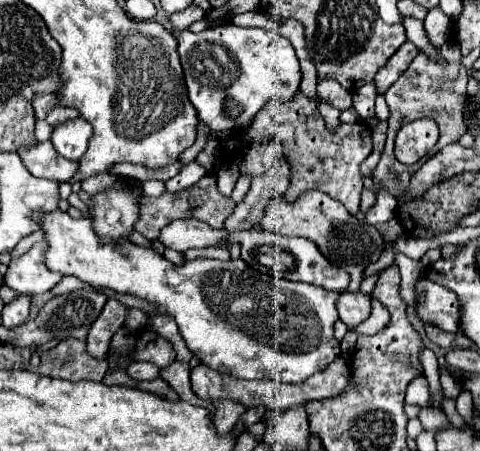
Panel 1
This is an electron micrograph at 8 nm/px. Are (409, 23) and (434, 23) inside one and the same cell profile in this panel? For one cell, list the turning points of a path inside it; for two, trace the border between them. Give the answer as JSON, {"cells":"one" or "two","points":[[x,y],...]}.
{"cells":"two","points":[[423,21],[424,31],[426,32],[426,35],[429,36],[429,40],[431,41],[430,45],[432,47],[439,48]]}

